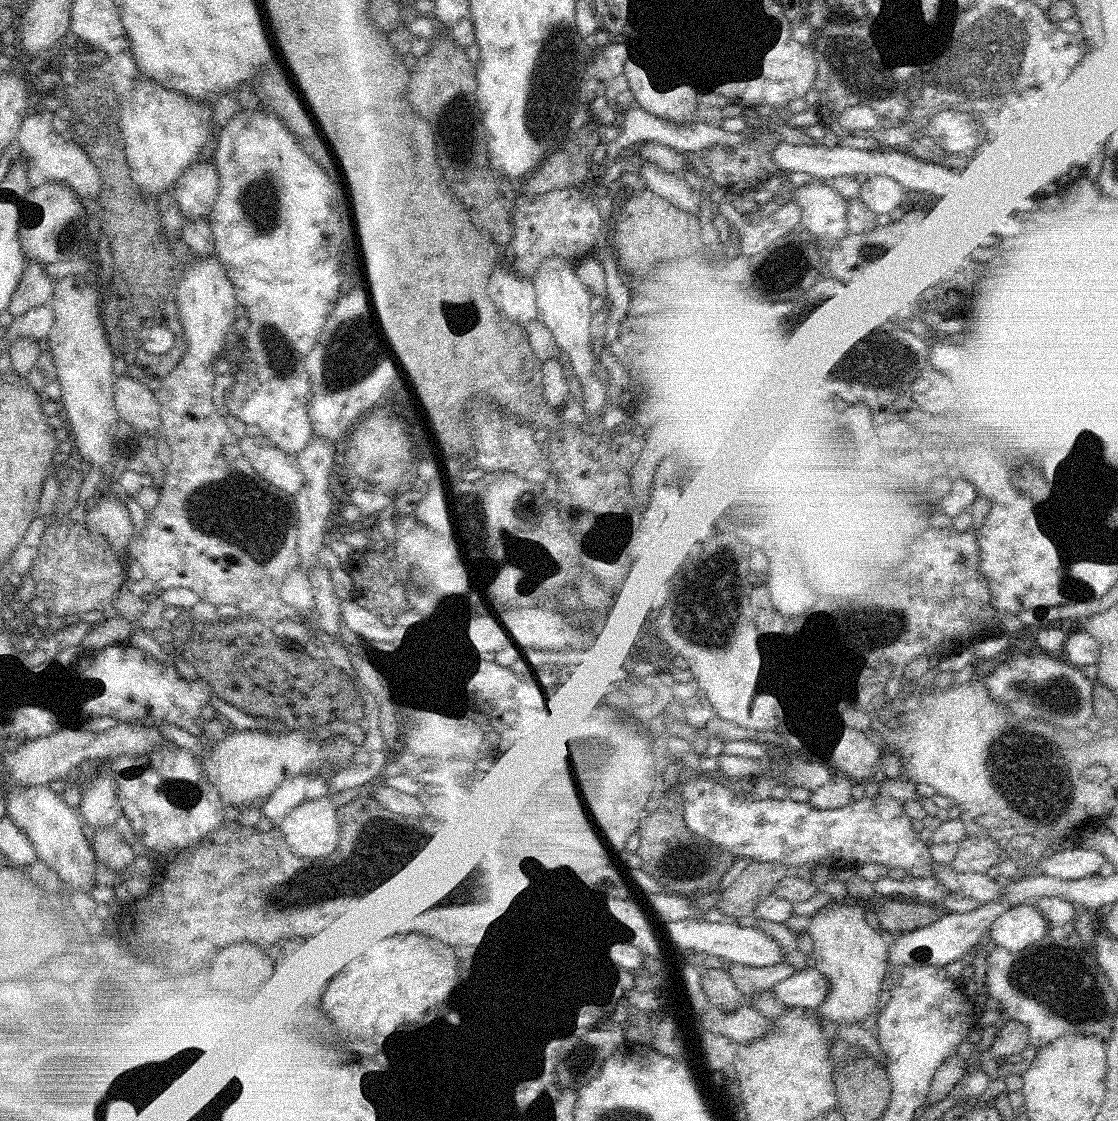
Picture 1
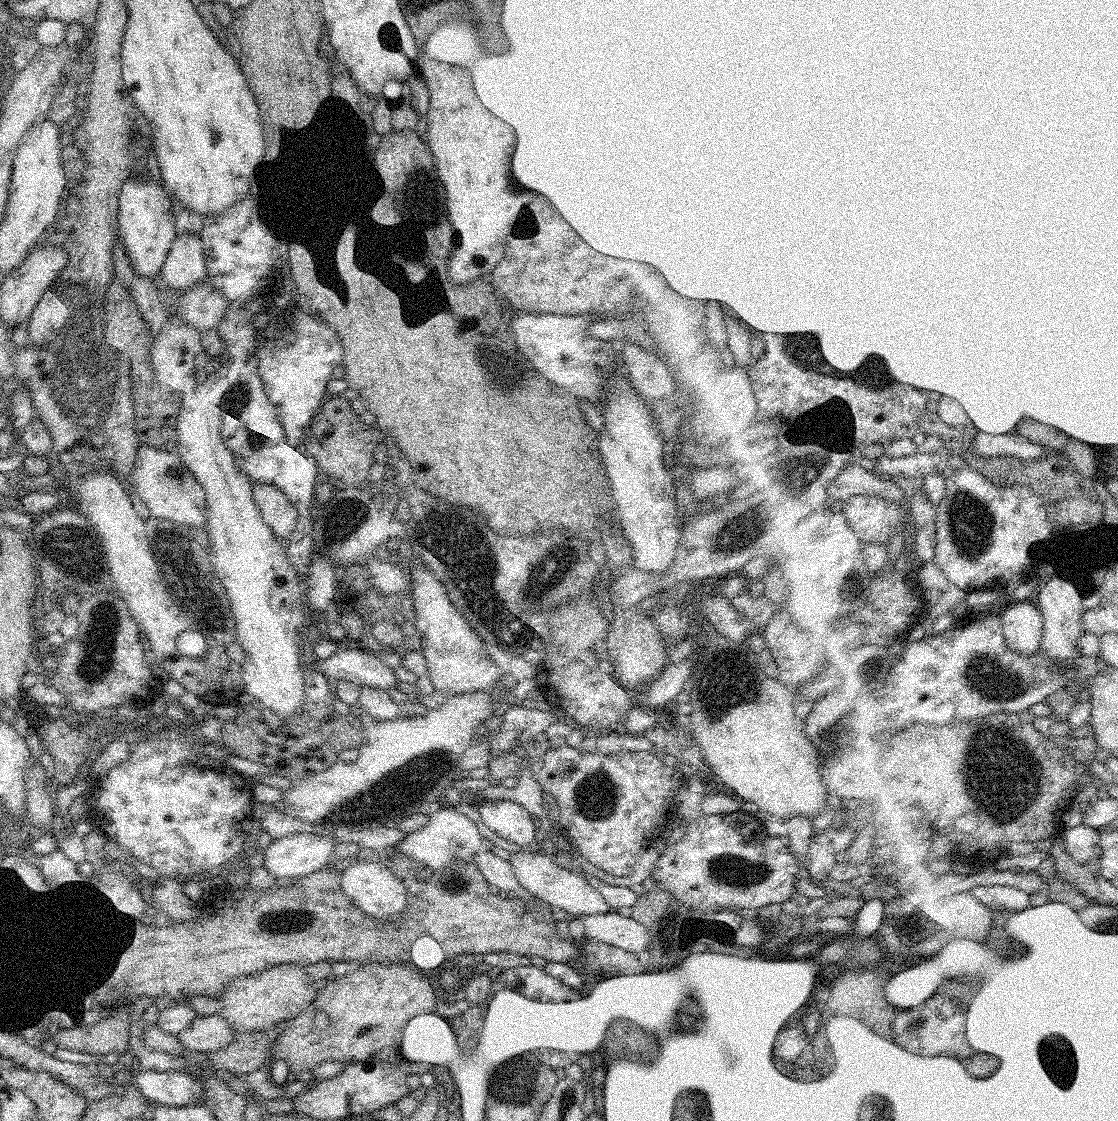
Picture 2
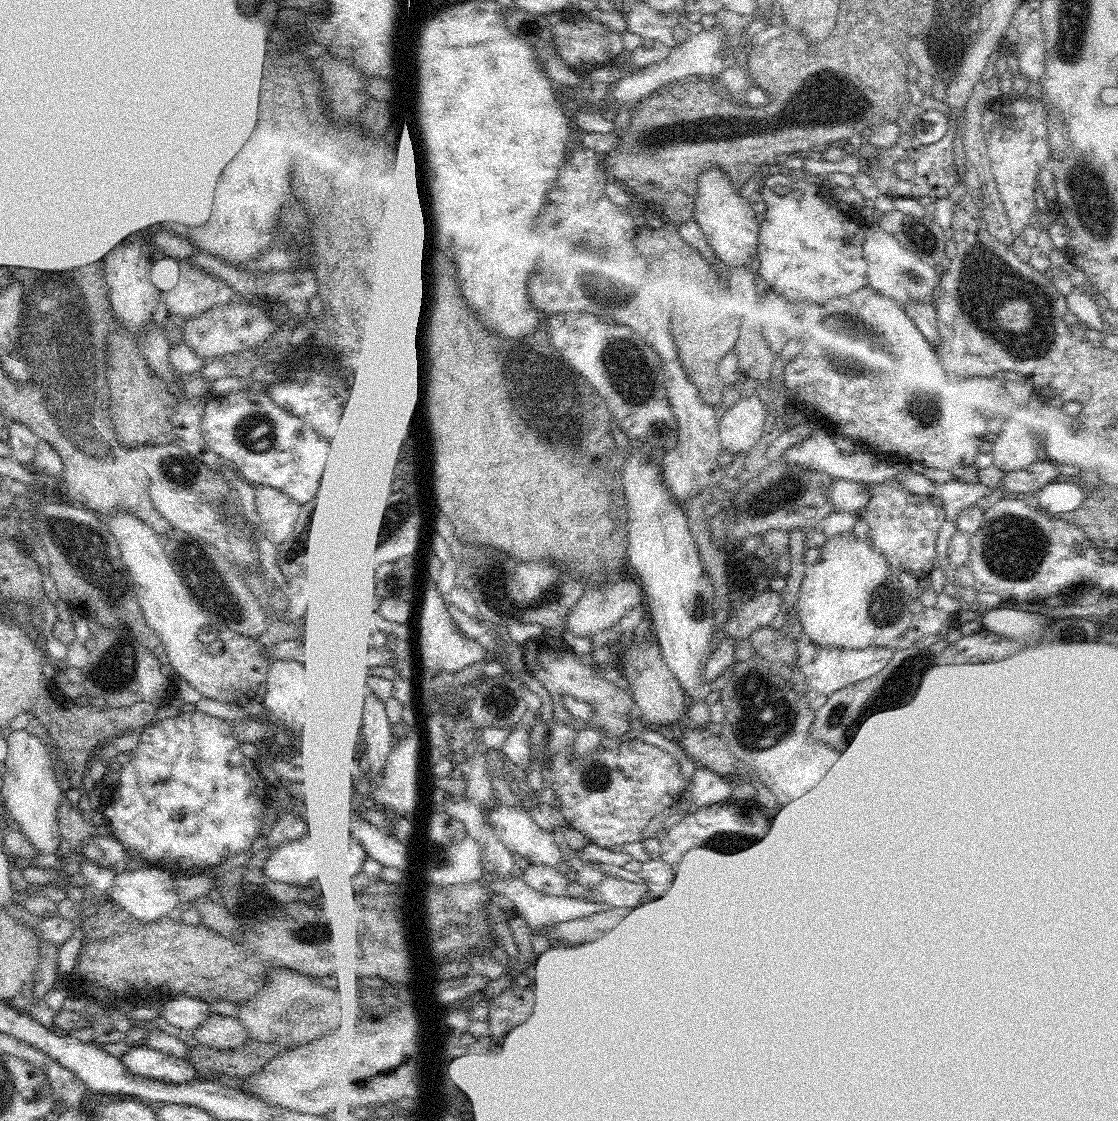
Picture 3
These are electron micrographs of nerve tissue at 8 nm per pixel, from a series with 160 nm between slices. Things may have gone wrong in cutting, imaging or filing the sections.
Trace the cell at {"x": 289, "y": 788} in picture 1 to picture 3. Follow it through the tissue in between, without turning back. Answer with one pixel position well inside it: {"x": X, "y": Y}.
{"x": 298, "y": 863}

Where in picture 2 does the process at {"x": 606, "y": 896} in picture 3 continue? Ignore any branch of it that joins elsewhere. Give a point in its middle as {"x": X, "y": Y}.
{"x": 617, "y": 898}

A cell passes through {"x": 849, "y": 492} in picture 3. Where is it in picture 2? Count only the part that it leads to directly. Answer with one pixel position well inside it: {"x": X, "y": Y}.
{"x": 854, "y": 481}

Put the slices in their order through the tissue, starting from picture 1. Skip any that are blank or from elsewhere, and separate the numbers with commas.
1, 2, 3

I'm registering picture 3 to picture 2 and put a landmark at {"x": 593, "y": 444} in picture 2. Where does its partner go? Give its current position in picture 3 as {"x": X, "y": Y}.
{"x": 603, "y": 428}

